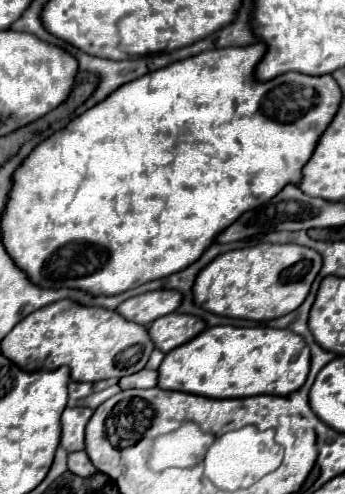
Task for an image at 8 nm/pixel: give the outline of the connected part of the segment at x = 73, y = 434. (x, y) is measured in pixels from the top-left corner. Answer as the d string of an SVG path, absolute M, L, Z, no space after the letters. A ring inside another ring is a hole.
M74 406L62 412L62 440L60 446L66 452L84 450L84 428L92 416L92 408Z

